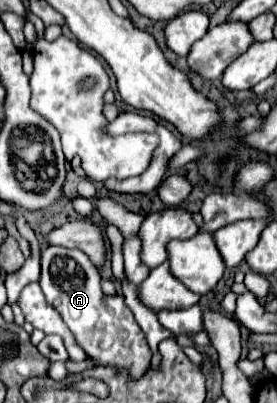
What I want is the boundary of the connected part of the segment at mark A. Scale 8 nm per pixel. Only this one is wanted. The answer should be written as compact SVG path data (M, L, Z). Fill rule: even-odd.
M48 245L42 251L40 287L46 301L74 333L74 339L84 349L86 357L96 359L96 365L126 369L130 381L136 381L136 377L142 377L150 369L152 351L132 311L126 307L124 297L108 297L102 293L100 273L80 249Z

